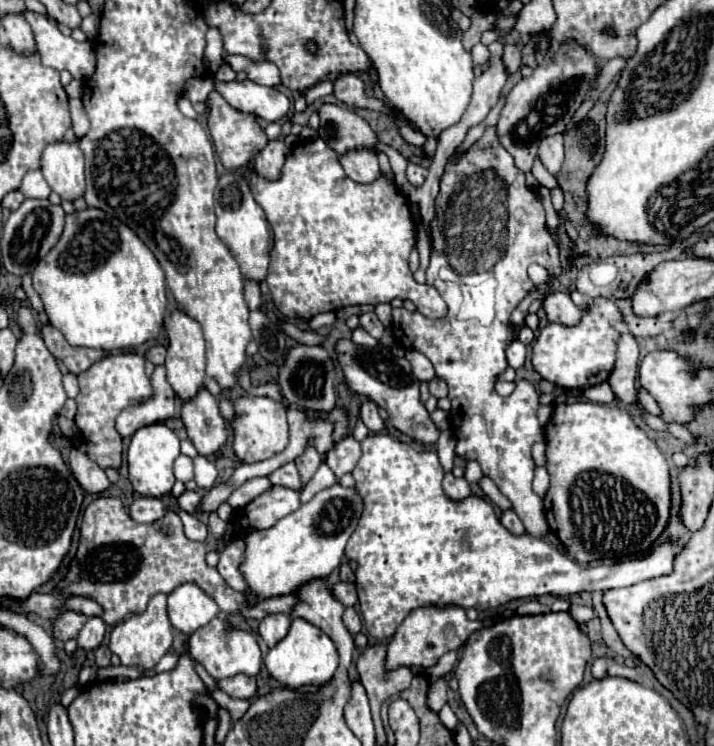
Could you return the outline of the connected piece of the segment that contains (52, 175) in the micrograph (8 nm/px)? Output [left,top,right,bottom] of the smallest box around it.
[41,142,85,200]

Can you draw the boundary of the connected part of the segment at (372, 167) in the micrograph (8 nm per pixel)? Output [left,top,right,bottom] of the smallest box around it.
[339,148,381,184]

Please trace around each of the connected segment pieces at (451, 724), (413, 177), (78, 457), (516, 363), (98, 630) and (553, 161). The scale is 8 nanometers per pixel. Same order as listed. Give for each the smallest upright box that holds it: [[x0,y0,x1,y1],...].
[[439,704,457,730],[407,164,429,186],[67,446,111,494],[507,340,527,368],[77,618,105,650],[539,136,563,176]]

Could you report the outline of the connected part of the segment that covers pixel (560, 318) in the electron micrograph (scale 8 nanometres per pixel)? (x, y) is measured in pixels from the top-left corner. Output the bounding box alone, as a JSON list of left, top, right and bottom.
[543,292,581,326]

